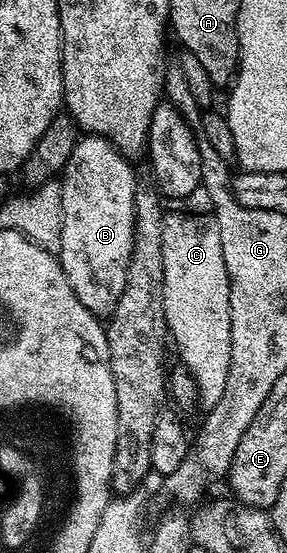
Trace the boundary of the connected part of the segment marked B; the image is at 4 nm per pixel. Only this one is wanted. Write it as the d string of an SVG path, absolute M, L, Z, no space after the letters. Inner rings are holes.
M85 135L76 143L70 167L63 173L60 206L64 209L64 225L60 235L58 259L68 275L72 289L85 306L101 318L111 317L118 298L126 286L128 267L134 246L134 202L138 191L133 161L105 136Z

